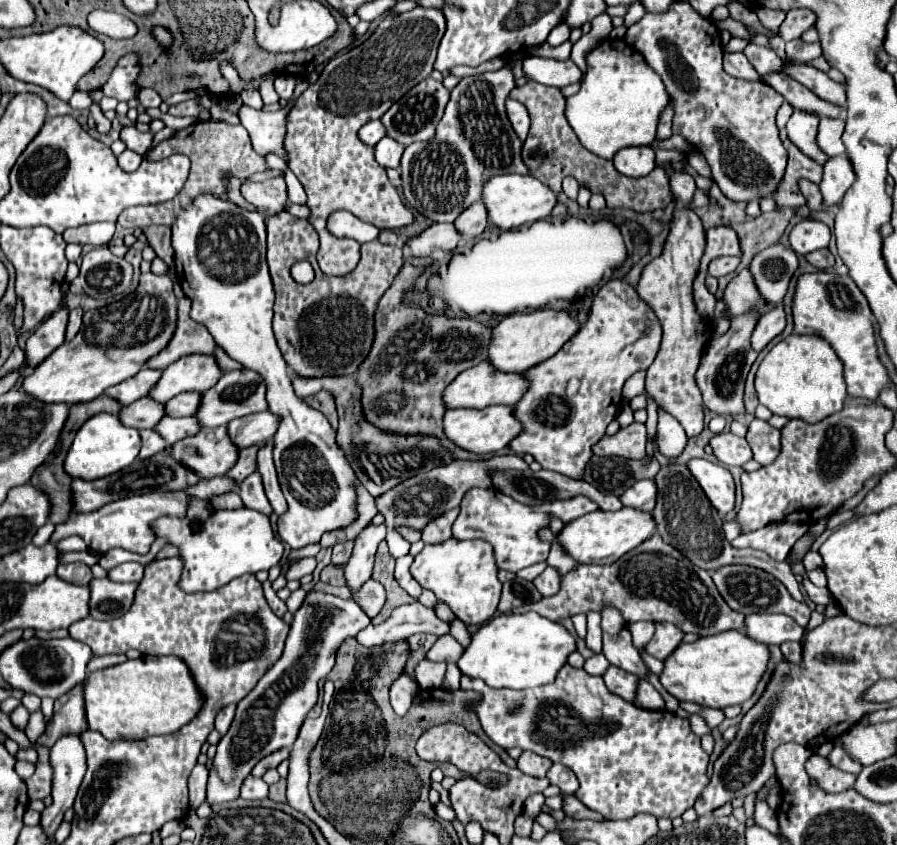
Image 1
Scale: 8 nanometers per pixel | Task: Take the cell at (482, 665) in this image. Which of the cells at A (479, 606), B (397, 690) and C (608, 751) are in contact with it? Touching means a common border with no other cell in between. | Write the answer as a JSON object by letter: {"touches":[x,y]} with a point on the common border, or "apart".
{"A":{"touches":[488,620]},"B":"apart","C":{"touches":[513,688]}}

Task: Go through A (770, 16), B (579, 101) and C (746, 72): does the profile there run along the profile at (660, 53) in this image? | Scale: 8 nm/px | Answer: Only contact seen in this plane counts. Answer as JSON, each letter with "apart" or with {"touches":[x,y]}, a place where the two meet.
{"A":"apart","B":{"touches":[651,68]},"C":{"touches":[735,76]}}

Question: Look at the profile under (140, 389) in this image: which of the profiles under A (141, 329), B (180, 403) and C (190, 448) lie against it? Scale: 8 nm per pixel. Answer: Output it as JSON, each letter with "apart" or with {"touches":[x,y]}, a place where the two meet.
{"A":{"touches":[123,380]},"B":"apart","C":"apart"}

